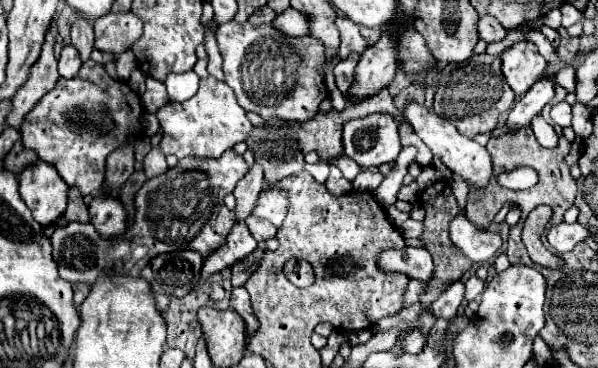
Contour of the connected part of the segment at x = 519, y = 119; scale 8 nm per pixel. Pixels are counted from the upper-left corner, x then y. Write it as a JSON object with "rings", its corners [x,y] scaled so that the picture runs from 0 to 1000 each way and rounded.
{"rings":[[[910,209],[903,215],[880,258],[873,258],[856,302],[849,307],[849,323],[846,334],[856,334],[856,345],[863,351],[873,351],[873,345],[886,345],[886,329],[893,313],[900,313],[906,302],[906,291],[926,264],[926,226]]]}

